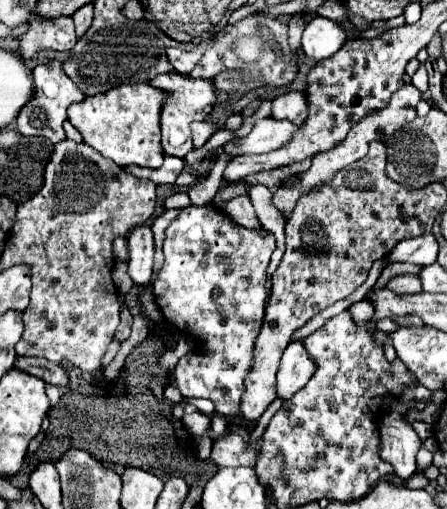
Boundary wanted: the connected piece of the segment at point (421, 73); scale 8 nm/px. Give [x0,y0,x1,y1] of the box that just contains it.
[411,62,429,94]

